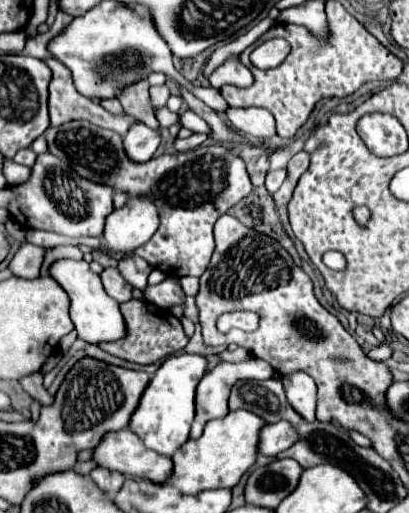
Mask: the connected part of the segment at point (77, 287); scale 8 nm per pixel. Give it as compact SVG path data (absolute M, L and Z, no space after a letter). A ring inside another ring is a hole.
M56 259L50 265L50 277L68 293L70 297L70 319L74 323L74 329L78 331L78 337L86 343L100 343L100 341L116 341L120 339L124 329L124 319L118 307L118 301L110 299L102 287L100 275L92 273L88 263L76 261L76 259Z

